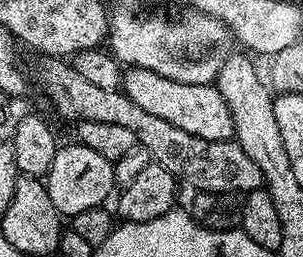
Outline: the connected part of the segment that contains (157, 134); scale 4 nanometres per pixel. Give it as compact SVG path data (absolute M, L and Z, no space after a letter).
M56 57L43 60L44 68L40 71L40 79L44 82L44 91L56 102L56 111L64 119L75 121L106 121L107 124L122 125L136 133L137 144L150 149L152 162L161 163L181 184L189 183L197 192L209 191L215 195L240 195L249 191L258 191L264 187L264 174L254 161L250 161L247 153L235 141L206 141L202 137L194 137L194 133L186 133L186 129L177 129L170 121L162 121L162 117L154 117L154 113L146 113L146 109L134 105L128 95L120 91L98 89L98 85L90 85L86 77L82 77L67 62Z

